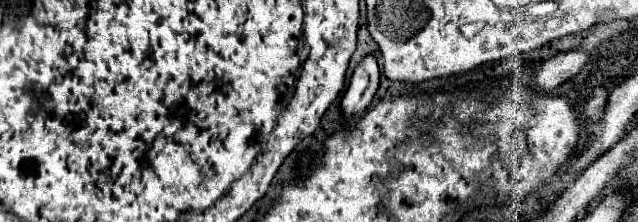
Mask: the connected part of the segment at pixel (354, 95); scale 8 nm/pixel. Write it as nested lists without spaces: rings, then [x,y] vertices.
[[[373,54],[363,56],[351,76],[349,88],[347,88],[343,102],[341,102],[341,108],[347,116],[351,116],[351,114],[359,116],[367,110],[367,106],[371,104],[371,100],[377,92],[379,76],[381,76],[381,72],[379,72],[377,58]]]

